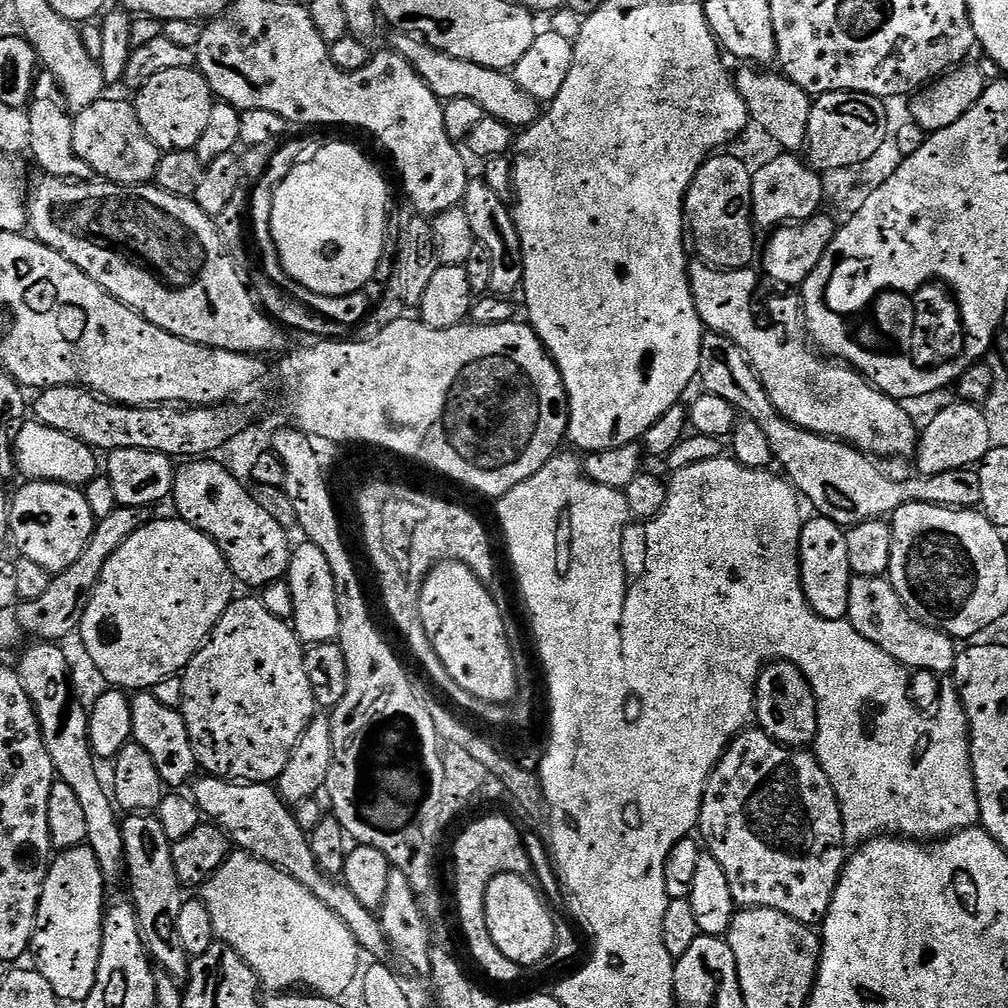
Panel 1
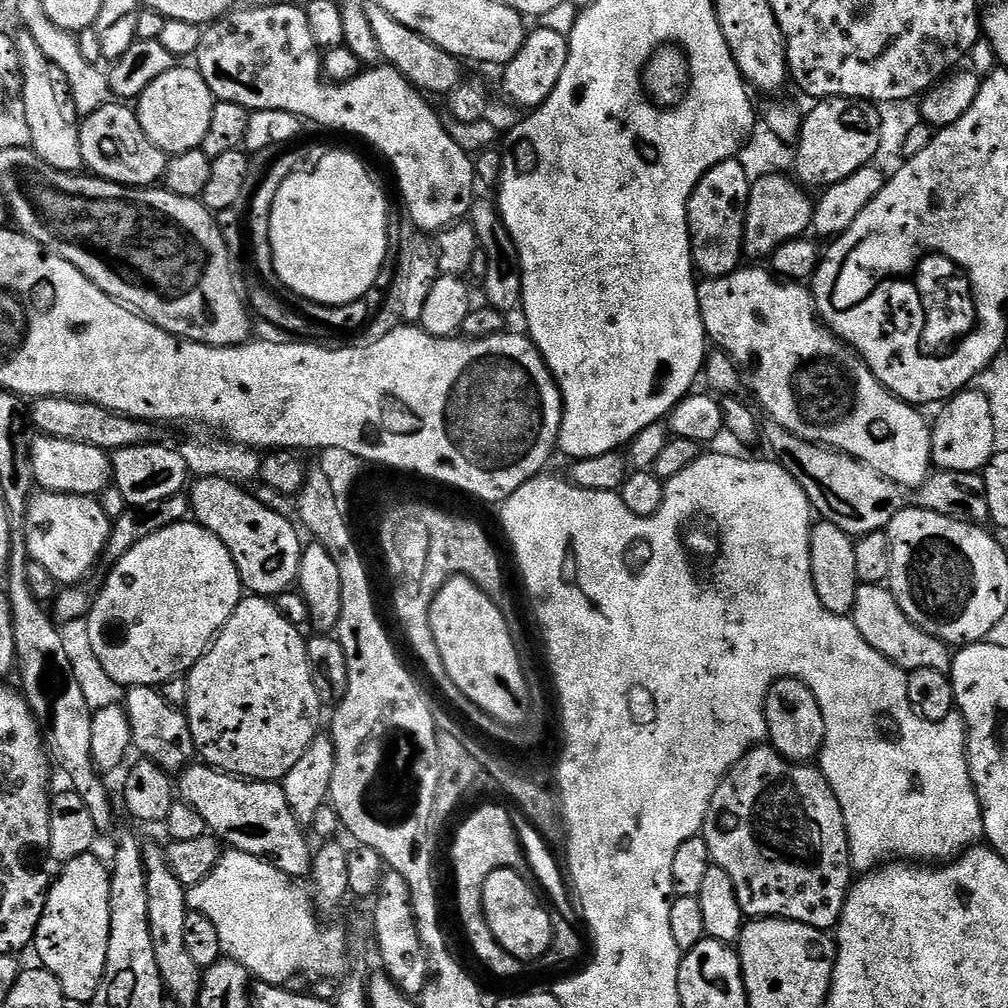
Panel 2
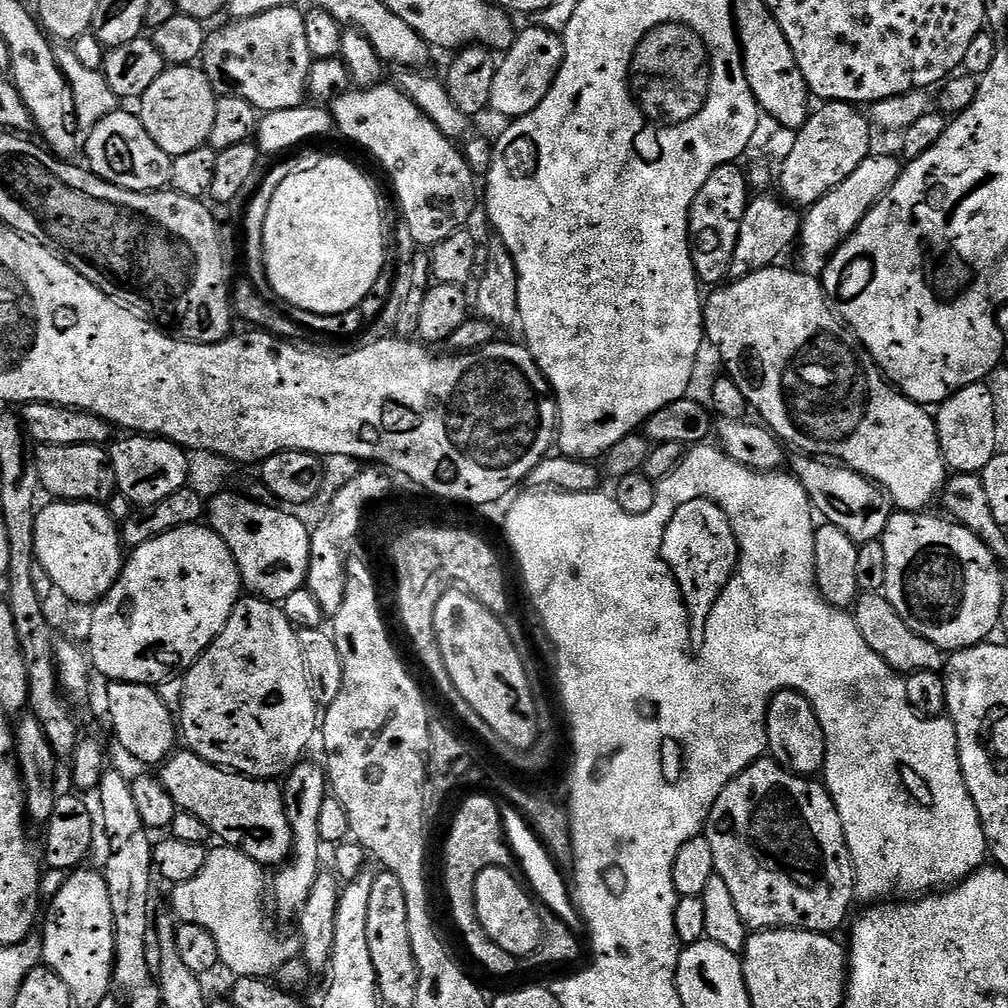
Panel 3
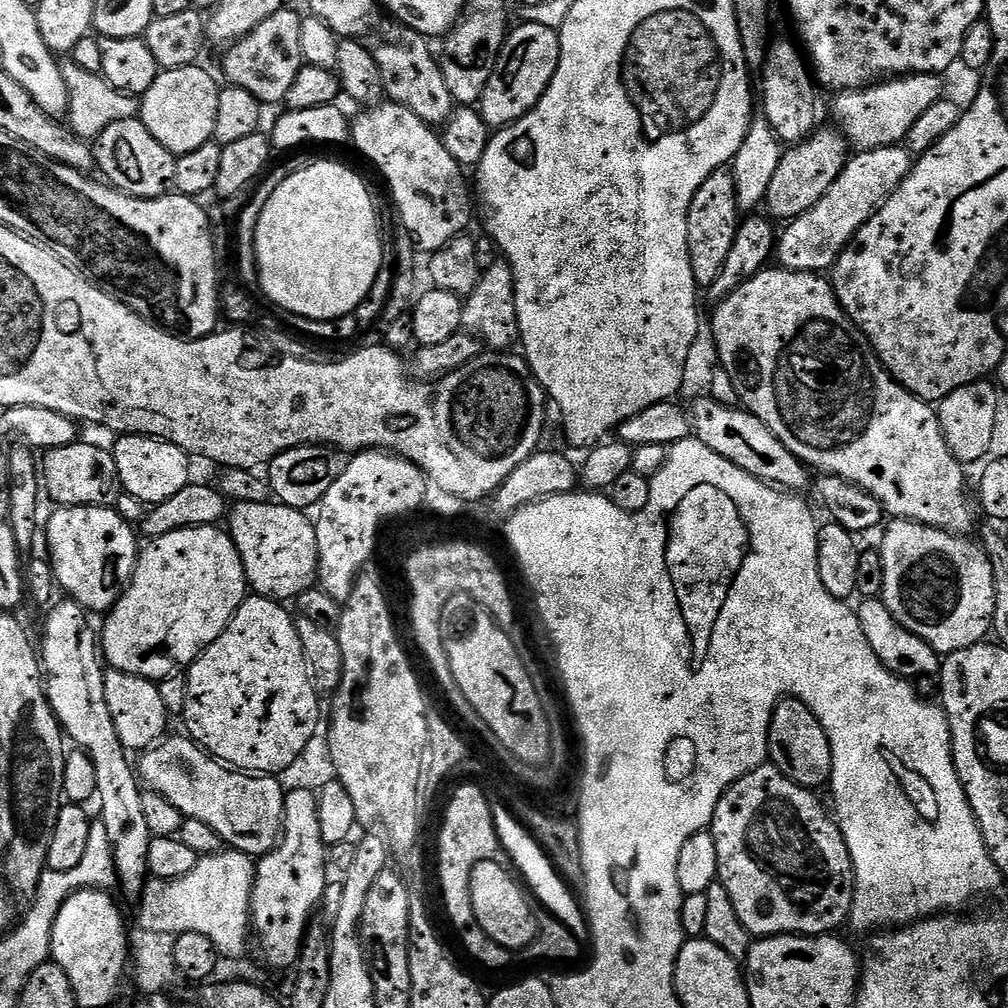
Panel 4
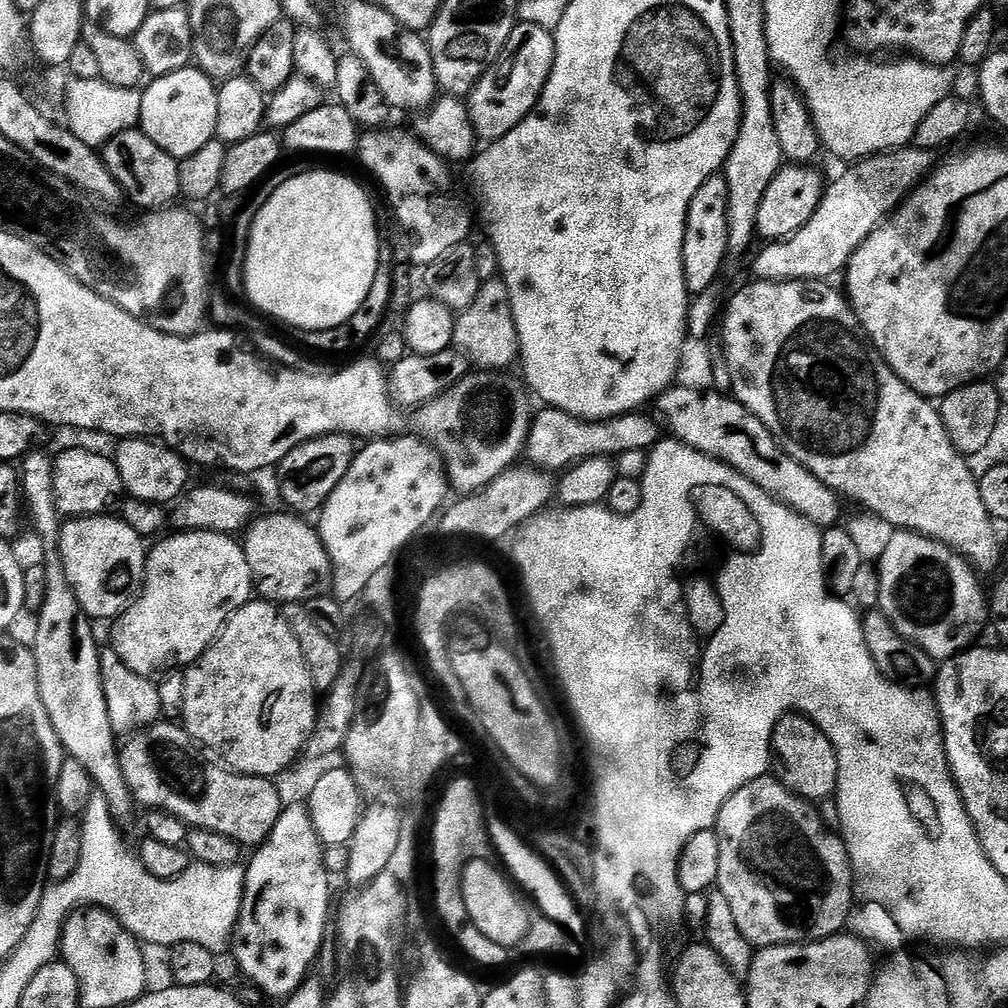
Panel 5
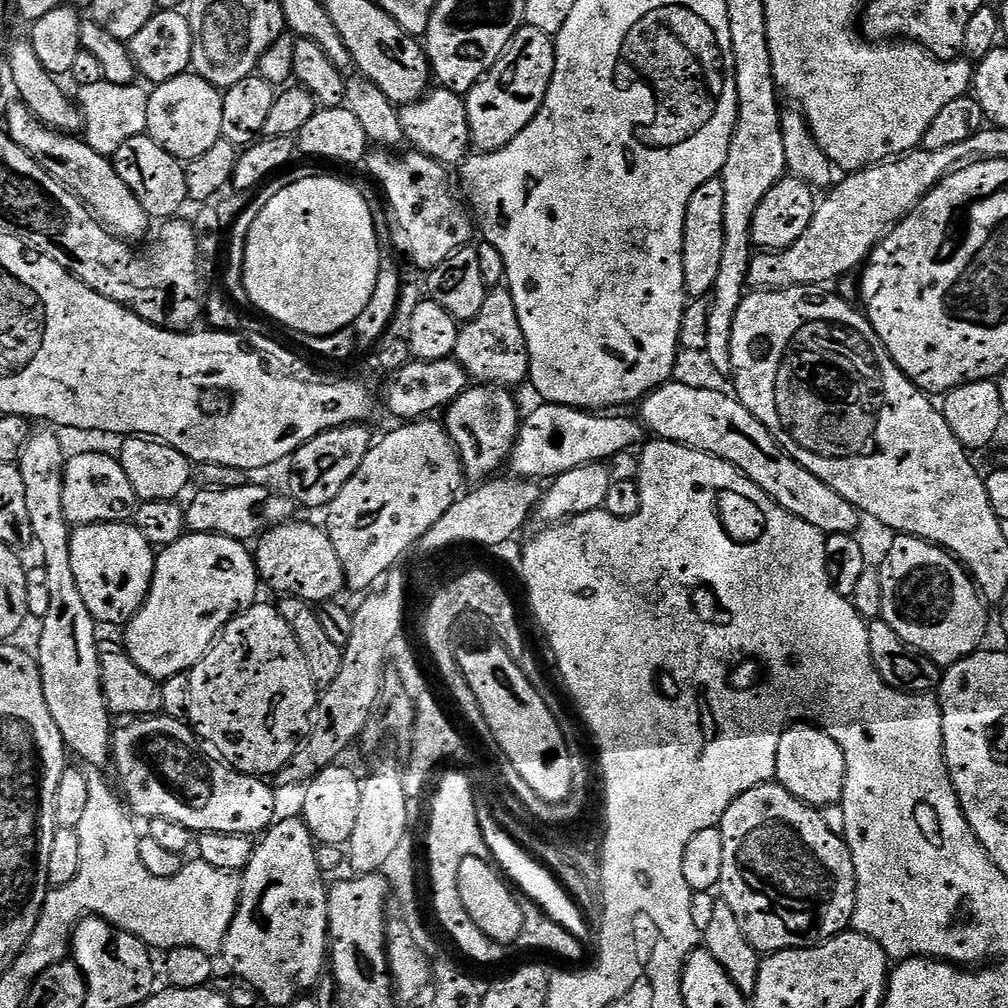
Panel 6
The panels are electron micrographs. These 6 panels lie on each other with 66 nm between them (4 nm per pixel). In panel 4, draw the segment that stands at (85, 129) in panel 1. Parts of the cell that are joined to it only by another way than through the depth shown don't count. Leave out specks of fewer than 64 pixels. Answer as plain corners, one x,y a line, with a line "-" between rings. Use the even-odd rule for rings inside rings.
133,118
114,122
114,126
106,126
106,130
102,130
102,134
94,141
94,164
97,169
101,168
104,171
103,179
111,187
119,188
127,196
137,196
143,200
158,200
167,197
168,188
170,192
173,187
176,157
170,150
166,150
166,146
162,146
162,142
158,142
158,138
154,138
154,134
150,134
150,130
146,130
146,126
140,119

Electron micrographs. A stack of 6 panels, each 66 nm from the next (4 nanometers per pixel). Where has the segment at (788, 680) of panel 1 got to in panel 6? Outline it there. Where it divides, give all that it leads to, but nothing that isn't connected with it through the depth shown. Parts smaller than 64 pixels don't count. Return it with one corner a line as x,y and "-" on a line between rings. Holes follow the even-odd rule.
793,722
778,738
776,751
775,783
780,784
803,804
811,804
817,810
828,810
831,804
839,805
844,799
846,782
846,758
842,746
830,738
824,729
811,722

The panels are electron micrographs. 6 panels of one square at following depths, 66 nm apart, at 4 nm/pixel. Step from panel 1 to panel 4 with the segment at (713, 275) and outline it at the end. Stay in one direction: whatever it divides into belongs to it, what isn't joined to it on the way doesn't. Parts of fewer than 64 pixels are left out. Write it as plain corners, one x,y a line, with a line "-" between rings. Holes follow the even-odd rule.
768,266
757,276
738,286
738,290
731,292
715,307
716,313
712,316
712,336
716,339
716,352
720,355
719,367
730,374
734,382
734,390
738,390
740,395
740,404
747,411
753,412
762,422
766,422
768,429
784,443
786,450
790,450
790,454
794,454
809,469
817,468
817,473
837,476
839,480
856,484
862,490
866,490
874,498
878,498
878,502
889,517
897,520
913,520
931,528
941,528
952,532
955,536
968,536
971,528
977,527
977,509
974,504
972,509
972,504
968,501
968,488
964,485
965,465
954,458
944,437
944,431
940,428
937,409
929,401
919,400
913,392
903,388
888,373
888,369
872,349
872,344
864,331
844,312
844,307
836,297
836,291
823,275
815,272
791,272
789,268

